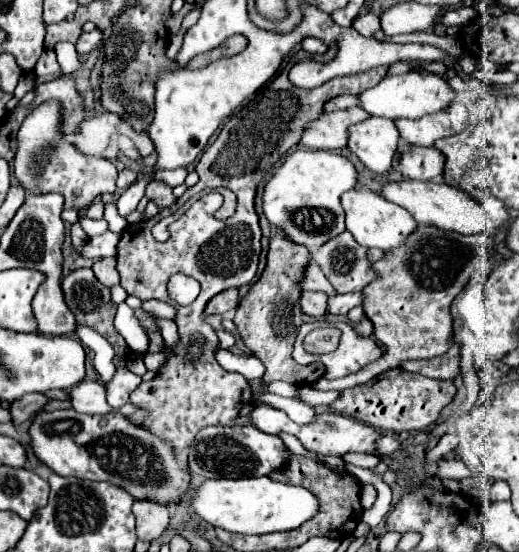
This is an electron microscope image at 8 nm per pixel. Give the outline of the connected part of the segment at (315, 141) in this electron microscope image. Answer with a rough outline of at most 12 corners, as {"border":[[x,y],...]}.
{"border":[[360,107],[324,111],[304,127],[308,149],[346,147],[348,125],[368,117]]}

